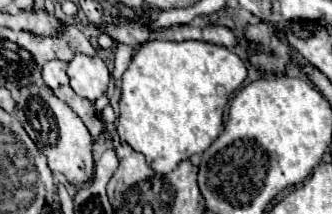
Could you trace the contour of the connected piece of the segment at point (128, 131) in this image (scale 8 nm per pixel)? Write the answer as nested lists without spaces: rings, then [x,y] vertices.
[[[147,41],[141,45],[121,79],[121,113],[117,131],[121,141],[143,153],[149,167],[169,173],[179,161],[201,155],[223,129],[223,111],[235,89],[243,85],[247,65],[231,49],[207,41]]]

